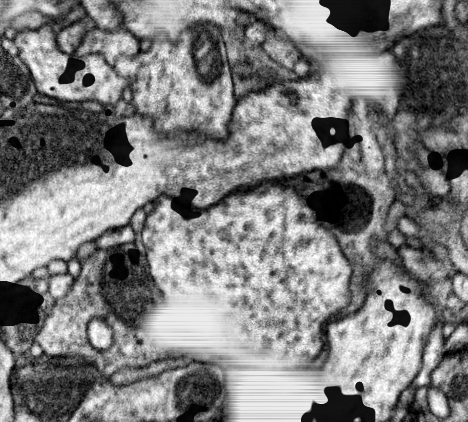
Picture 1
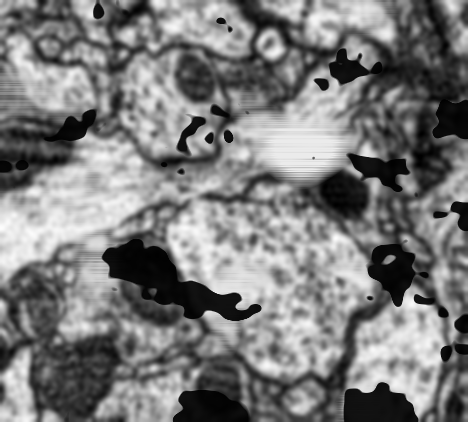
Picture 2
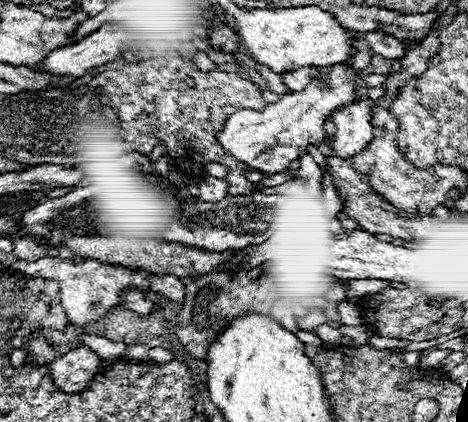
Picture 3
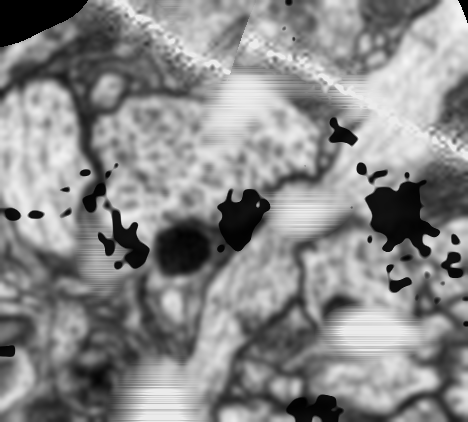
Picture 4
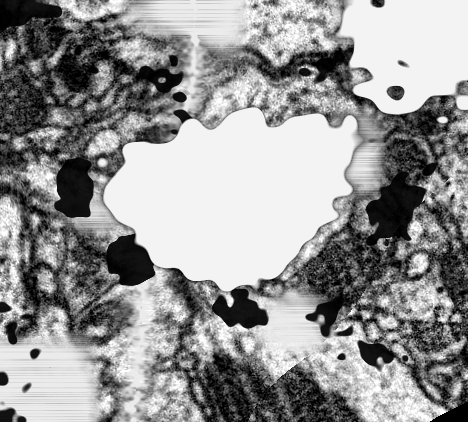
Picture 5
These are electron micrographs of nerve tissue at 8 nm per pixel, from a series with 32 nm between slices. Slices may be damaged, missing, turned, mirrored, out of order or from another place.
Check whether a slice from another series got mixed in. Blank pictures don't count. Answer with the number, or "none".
3

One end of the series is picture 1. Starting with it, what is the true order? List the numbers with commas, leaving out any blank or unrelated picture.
1, 5, 4, 2

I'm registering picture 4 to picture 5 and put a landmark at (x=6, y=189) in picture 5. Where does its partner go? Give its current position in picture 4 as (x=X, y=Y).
(x=211, y=413)

